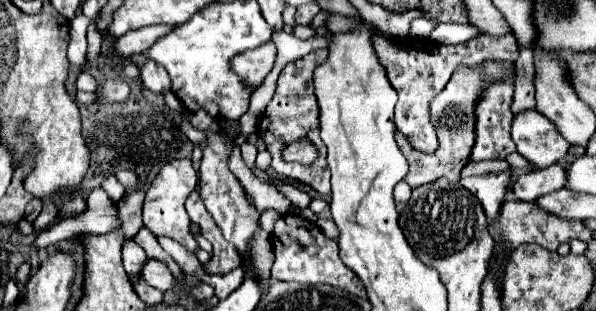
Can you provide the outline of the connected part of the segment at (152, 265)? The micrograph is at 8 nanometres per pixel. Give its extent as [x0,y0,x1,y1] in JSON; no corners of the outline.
[142,260,176,292]

